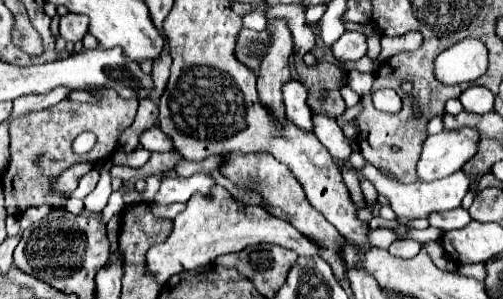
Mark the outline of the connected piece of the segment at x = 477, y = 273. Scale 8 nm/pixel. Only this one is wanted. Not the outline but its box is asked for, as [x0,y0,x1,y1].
[459,263,485,281]

